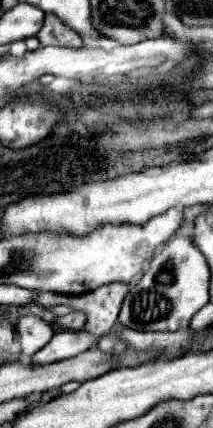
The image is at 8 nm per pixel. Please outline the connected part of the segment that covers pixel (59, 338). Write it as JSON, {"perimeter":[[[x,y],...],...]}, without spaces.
{"perimeter":[[[63,330],[63,332],[57,332],[51,338],[51,342],[31,358],[31,364],[43,366],[43,364],[67,360],[67,358],[73,358],[73,356],[89,350],[93,344],[95,344],[95,338],[85,334],[85,332]]]}

